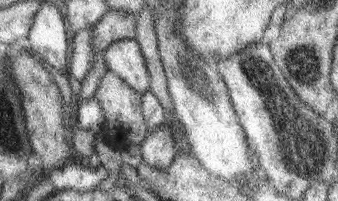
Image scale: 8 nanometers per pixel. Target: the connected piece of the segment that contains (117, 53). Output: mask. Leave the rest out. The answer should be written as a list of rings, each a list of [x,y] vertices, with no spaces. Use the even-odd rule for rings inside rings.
[[[135,38],[113,42],[106,47],[103,55],[109,70],[116,73],[132,90],[140,94],[149,90],[152,76]]]

